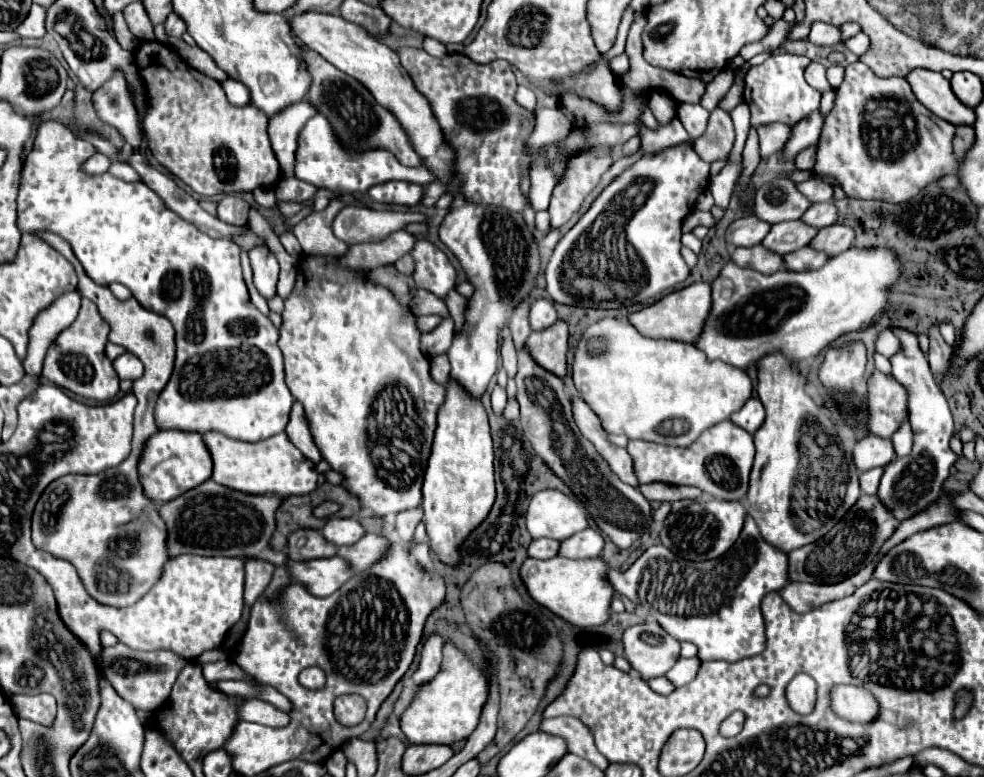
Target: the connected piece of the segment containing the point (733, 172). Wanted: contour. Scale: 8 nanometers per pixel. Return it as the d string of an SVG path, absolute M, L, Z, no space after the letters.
M727 164L715 178L711 178L711 192L713 192L713 198L715 198L715 206L719 208L727 208L727 200L731 198L731 190L741 174L743 166L741 164Z

